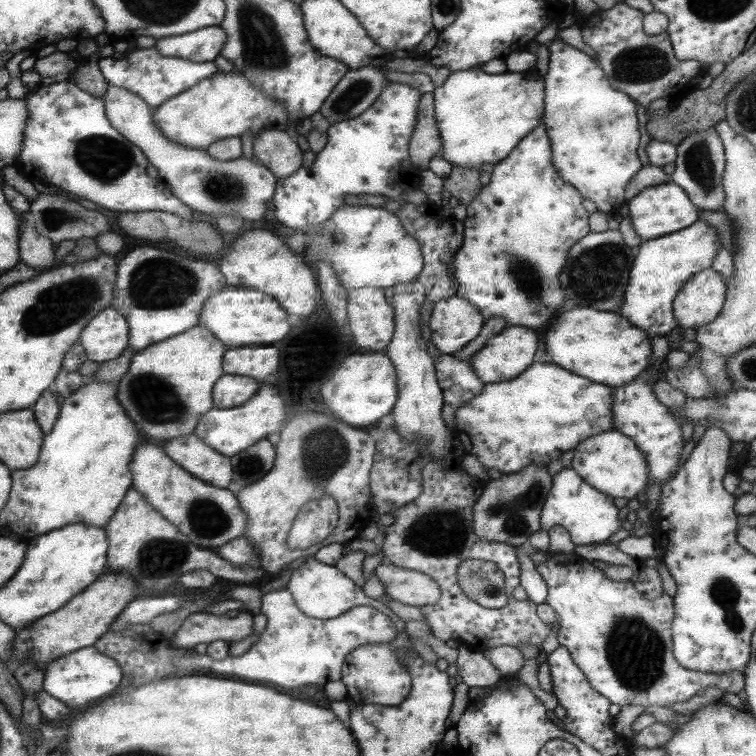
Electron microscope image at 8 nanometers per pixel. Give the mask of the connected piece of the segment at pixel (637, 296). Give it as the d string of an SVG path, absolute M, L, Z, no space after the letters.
M698 220L678 233L648 240L640 248L635 248L637 257L631 270L631 282L628 284L622 311L618 313L640 330L646 331L650 340L666 337L671 330L678 328L679 321L674 313L675 298L696 273L710 269L715 264L723 248L716 231L708 222Z

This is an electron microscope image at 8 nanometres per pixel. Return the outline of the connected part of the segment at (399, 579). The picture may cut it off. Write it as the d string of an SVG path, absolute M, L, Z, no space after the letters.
M386 559L376 568L375 573L385 587L384 594L402 604L420 608L437 604L442 596L442 588L430 575L406 570Z

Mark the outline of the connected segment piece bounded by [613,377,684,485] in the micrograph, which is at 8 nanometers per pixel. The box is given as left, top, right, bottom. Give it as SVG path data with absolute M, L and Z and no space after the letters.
M636 377L636 380L618 387L615 391L615 430L634 439L639 449L647 456L651 468L651 482L661 484L668 482L677 472L680 464L680 454L684 450L684 438L680 430L679 419L675 417L666 405L660 404L652 385L647 380Z

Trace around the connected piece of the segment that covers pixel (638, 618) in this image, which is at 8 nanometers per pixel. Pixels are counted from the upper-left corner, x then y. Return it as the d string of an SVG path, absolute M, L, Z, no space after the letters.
M554 553L549 554L548 558L544 562L538 564L535 567L536 571L542 576L542 579L546 582L548 587L548 594L546 603L552 607L556 612L556 615L560 617L560 628L557 632L558 642L560 645L565 646L570 652L572 660L578 665L578 668L582 670L582 673L586 676L587 682L591 685L591 688L598 691L602 696L605 696L612 704L618 704L618 706L628 705L640 705L640 706L670 706L674 702L682 702L690 700L692 696L698 692L704 692L706 687L718 687L724 692L732 692L732 694L738 694L742 689L746 689L746 679L744 674L740 672L712 674L704 672L696 672L695 670L688 670L678 660L674 660L674 632L672 627L675 622L674 615L674 598L663 593L655 598L655 600L646 600L640 594L638 594L633 580L631 581L614 581L608 579L603 572L603 566L593 561L577 556L575 553L564 554Z

